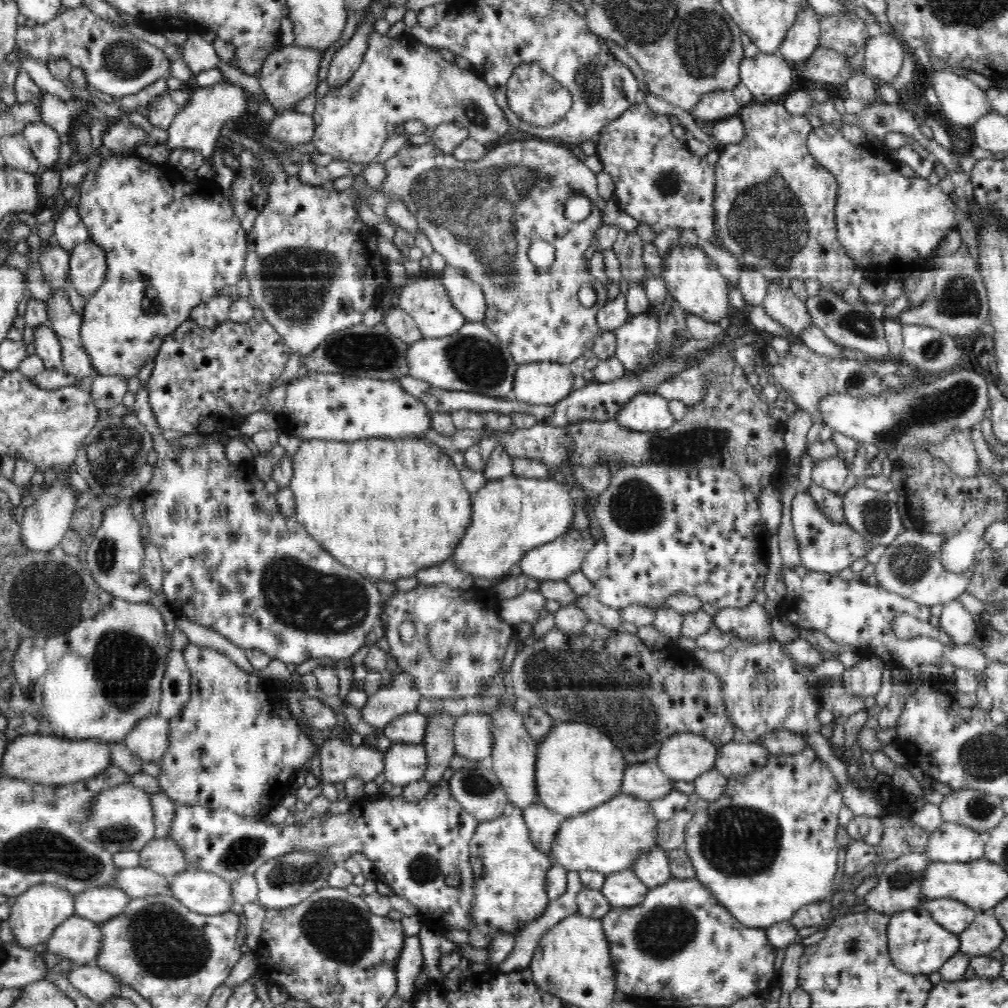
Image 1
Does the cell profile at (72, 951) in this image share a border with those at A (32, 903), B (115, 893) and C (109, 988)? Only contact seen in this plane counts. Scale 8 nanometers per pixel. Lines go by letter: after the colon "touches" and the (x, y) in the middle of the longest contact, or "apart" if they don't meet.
A: touches (57, 927)
B: touches (86, 919)
C: touches (83, 964)

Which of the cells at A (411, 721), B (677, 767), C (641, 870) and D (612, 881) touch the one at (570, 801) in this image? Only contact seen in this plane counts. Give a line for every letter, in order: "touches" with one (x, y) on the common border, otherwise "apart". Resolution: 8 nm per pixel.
A: apart
B: apart
C: apart
D: apart

